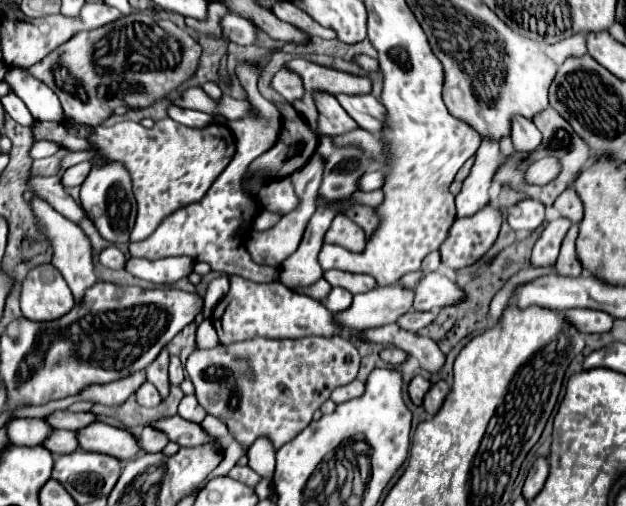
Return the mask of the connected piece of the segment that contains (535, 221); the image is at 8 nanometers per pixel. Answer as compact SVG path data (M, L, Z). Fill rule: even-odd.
M523 199L515 205L515 213L507 217L513 231L535 231L545 221L545 205L535 199Z

